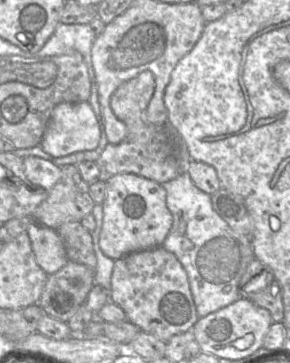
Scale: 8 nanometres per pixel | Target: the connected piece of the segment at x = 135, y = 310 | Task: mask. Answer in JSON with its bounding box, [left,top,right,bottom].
[110,247,199,342]

